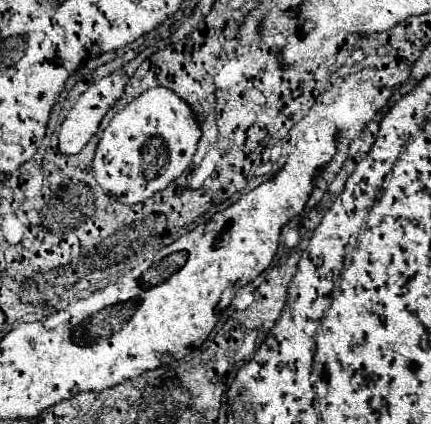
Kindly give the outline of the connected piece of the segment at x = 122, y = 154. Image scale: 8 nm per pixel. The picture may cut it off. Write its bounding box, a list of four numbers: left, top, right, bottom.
[93,87,201,205]

